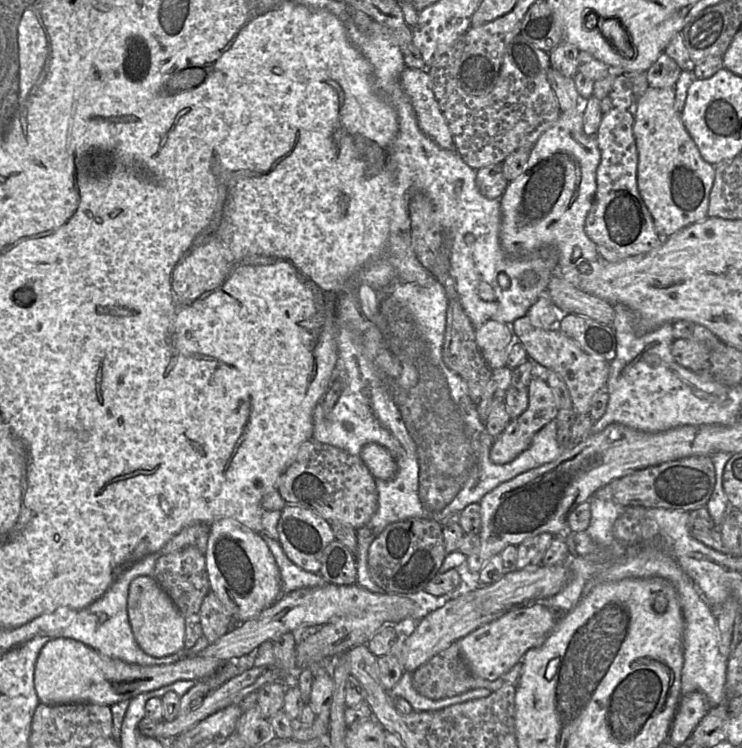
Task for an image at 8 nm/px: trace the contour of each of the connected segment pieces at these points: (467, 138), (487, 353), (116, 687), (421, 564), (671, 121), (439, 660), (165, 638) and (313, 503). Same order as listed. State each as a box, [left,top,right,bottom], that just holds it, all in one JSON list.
[[426,33,561,170],[475,320,514,370],[34,638,223,706],[368,519,446,595],[633,87,715,238],[412,641,473,700],[127,576,185,658],[276,440,378,530]]

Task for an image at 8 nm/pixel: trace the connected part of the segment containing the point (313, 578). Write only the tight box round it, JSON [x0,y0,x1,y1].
[263,536,326,593]

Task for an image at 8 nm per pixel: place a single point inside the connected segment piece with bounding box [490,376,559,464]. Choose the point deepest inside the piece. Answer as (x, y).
(542, 408)

